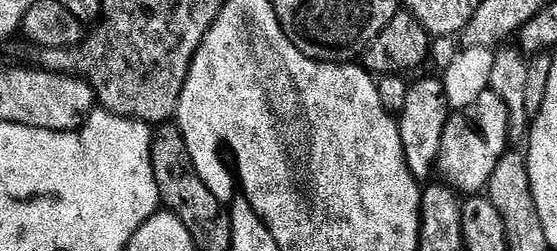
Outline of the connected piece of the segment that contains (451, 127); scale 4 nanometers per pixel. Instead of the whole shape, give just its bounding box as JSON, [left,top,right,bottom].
[436,89,509,196]

